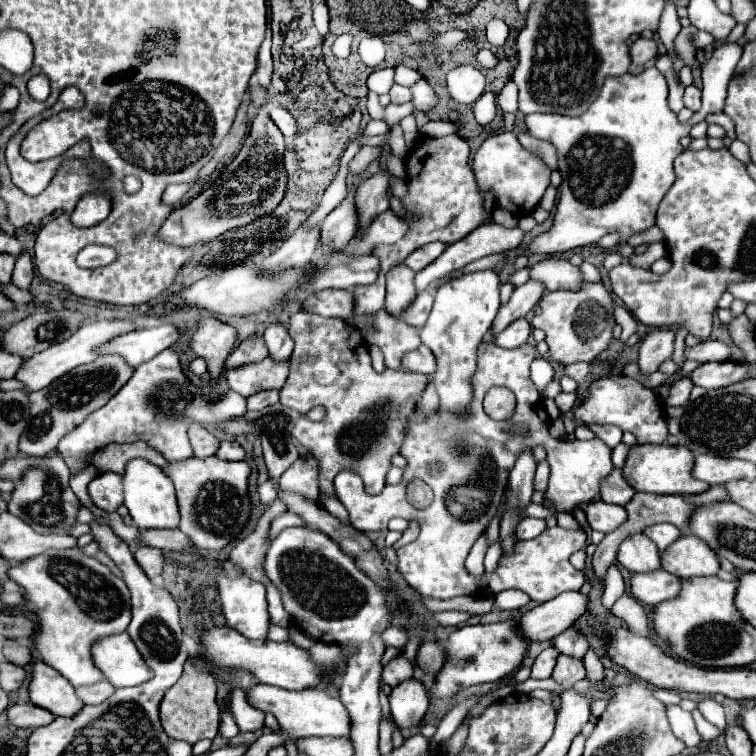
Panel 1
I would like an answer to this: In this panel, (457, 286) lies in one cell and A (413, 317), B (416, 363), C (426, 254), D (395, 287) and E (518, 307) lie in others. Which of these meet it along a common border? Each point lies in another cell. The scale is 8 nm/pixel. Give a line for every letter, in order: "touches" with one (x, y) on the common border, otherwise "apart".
A: touches (429, 311)
B: touches (433, 354)
C: apart
D: apart
E: touches (495, 316)

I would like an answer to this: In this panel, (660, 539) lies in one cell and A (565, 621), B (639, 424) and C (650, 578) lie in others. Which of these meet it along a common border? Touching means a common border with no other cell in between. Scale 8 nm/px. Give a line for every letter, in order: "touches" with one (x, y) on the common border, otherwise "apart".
A: apart
B: apart
C: apart

